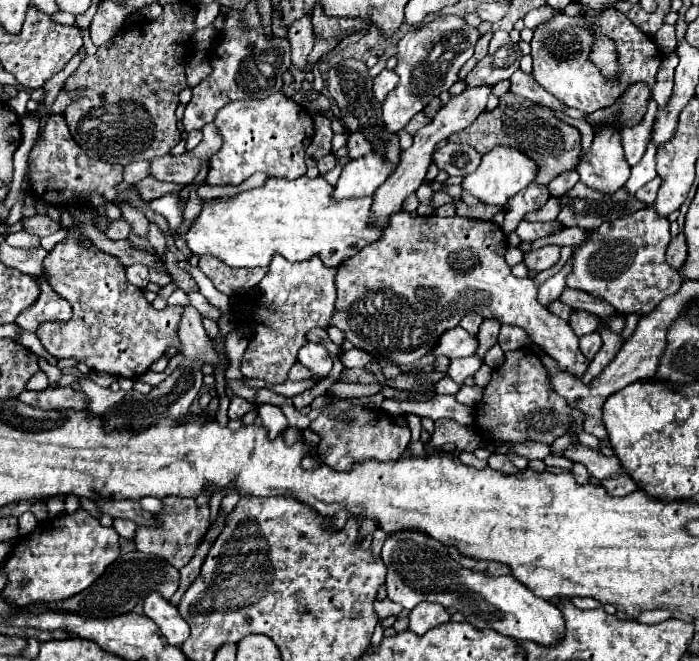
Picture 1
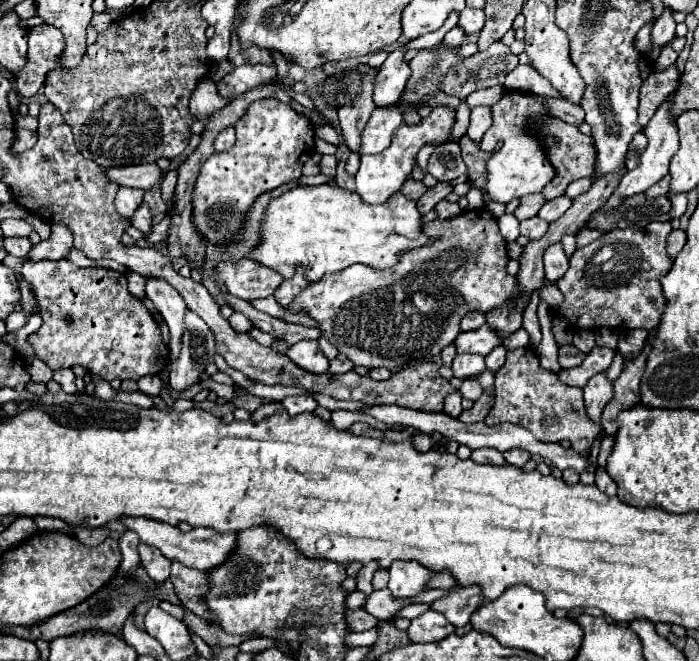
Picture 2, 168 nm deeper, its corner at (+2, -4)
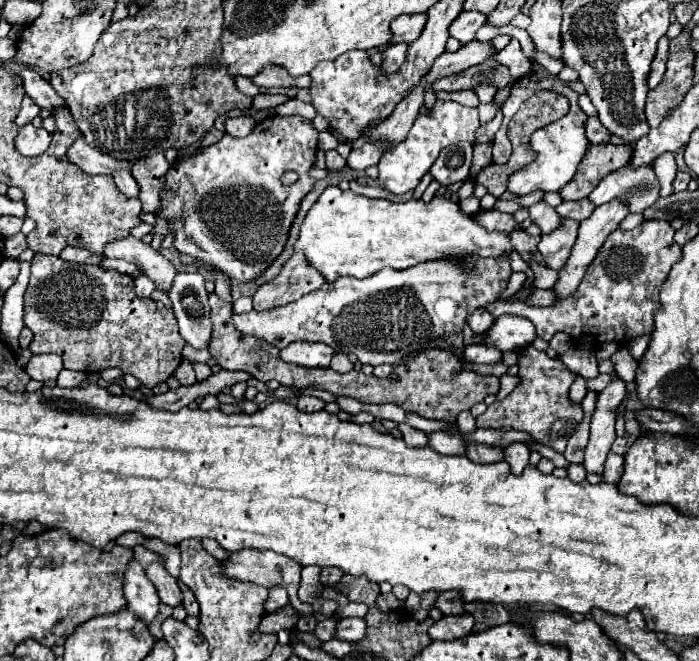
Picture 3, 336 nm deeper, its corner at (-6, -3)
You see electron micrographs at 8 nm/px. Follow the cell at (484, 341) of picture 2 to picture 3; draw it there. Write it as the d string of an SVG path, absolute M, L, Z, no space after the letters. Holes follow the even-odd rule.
M500 316L496 318L494 326L488 330L488 340L484 344L492 344L498 350L522 350L532 344L536 338L536 328L530 320L520 316Z

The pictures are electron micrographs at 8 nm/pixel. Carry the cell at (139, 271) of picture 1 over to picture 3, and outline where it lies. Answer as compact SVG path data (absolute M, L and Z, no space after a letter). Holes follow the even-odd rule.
M140 276L140 278L136 278L136 294L140 296L140 298L150 298L150 294L154 292L154 282L148 278L148 276Z

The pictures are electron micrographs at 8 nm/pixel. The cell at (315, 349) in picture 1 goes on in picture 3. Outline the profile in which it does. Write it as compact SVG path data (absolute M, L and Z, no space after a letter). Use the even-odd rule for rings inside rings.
M294 342L288 348L280 350L280 358L288 364L298 364L304 368L328 368L334 350L326 344L308 344Z

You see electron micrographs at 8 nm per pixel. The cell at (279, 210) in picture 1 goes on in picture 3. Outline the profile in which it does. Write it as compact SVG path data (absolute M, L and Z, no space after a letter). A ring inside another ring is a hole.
M330 186L308 212L294 250L304 252L308 262L324 274L326 282L334 282L340 276L368 278L386 266L406 270L420 262L440 258L464 260L466 272L470 272L478 258L504 258L512 252L518 252L528 266L532 258L544 266L544 258L536 248L538 242L538 236L530 236L520 228L508 234L488 232L474 216L464 214L458 202L444 196L434 196L430 202L414 198L392 202L386 198L358 196L352 190L344 192Z

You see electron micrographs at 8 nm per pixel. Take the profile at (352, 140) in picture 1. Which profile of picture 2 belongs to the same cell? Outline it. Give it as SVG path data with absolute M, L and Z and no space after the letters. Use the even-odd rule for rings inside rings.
M364 73L364 85L362 85L362 93L356 101L352 101L350 105L344 105L338 109L338 119L340 119L340 127L342 127L342 135L346 145L350 147L352 153L360 151L360 137L362 137L362 129L366 127L372 111L374 111L374 101L372 101L372 83L374 83L376 73Z

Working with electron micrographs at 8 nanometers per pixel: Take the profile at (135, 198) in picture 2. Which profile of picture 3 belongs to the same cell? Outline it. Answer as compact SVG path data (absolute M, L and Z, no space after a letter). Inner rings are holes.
M116 170L114 174L112 174L112 178L114 178L114 182L116 182L116 186L118 186L118 190L122 192L122 194L126 194L126 196L138 196L138 184L136 184L136 180L132 178L132 174L128 172L128 170Z

